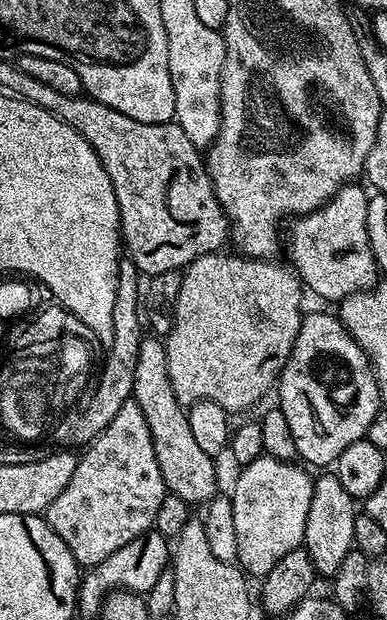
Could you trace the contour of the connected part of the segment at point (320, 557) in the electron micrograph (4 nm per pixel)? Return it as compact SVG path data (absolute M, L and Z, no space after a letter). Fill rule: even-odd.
M323 471L320 477L316 476L313 480L313 499L309 499L309 519L305 519L305 535L303 545L307 550L309 559L313 561L313 567L320 578L334 578L338 573L345 555L349 555L354 541L354 519L357 514L357 501L349 495L341 485L340 479L334 472Z

